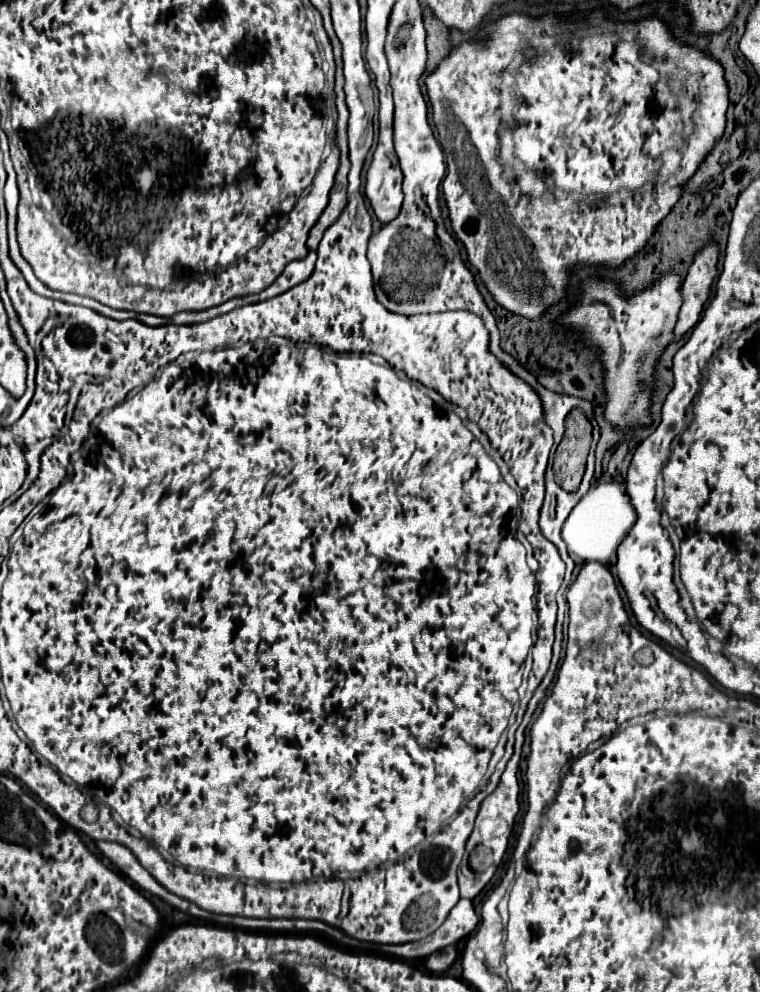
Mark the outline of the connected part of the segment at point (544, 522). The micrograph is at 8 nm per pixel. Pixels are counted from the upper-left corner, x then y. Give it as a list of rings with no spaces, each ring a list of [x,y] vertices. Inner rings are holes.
[[[583,483],[577,493],[545,493],[547,505],[541,507],[539,527],[541,527],[543,535],[559,549],[561,559],[567,563],[567,567],[575,567],[575,565],[573,565],[571,557],[567,555],[565,541],[561,539],[561,527],[563,527],[567,515],[571,513],[571,509],[577,505],[577,501],[587,493],[587,487],[589,487],[589,483]]]

